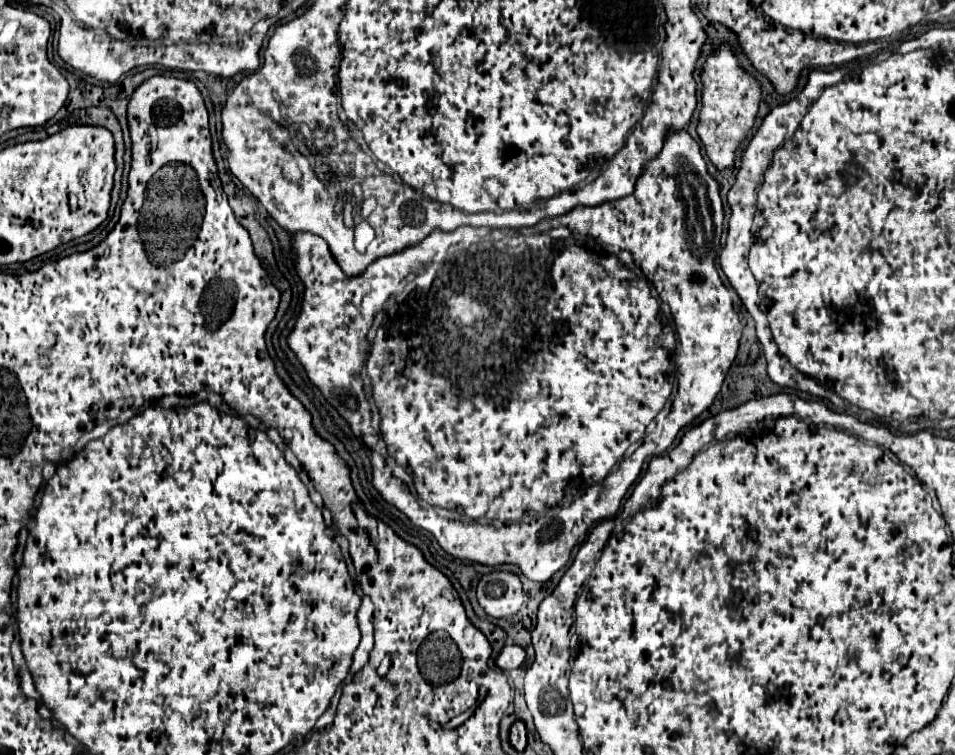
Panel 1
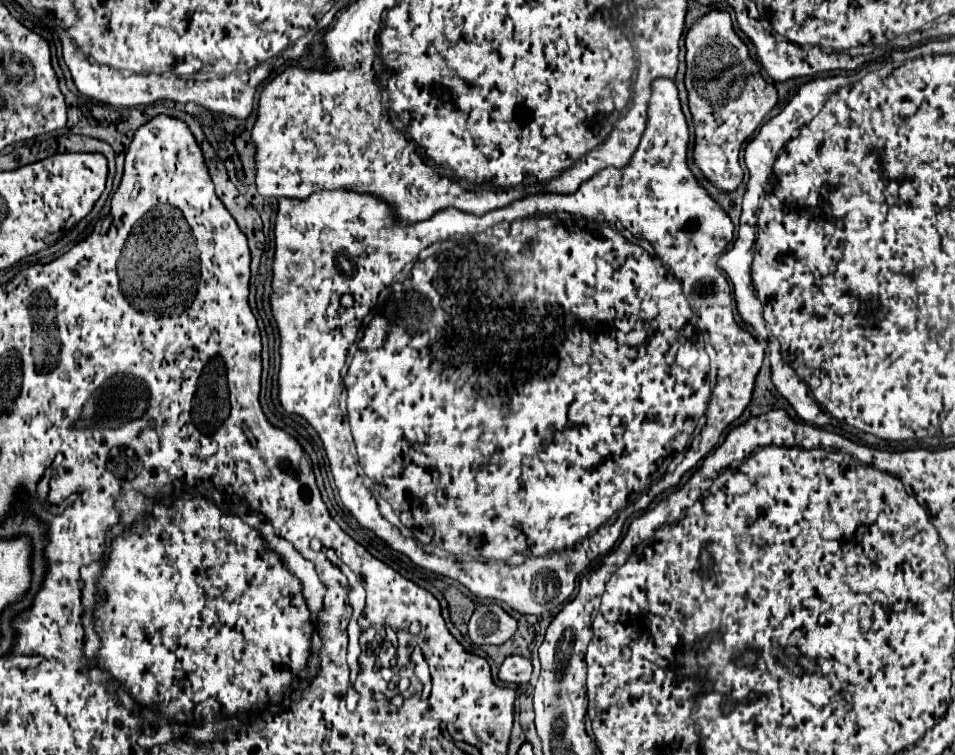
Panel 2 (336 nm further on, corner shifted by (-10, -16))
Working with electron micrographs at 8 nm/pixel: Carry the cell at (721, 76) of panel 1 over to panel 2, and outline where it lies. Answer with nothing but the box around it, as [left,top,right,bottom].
[684,8,778,192]

